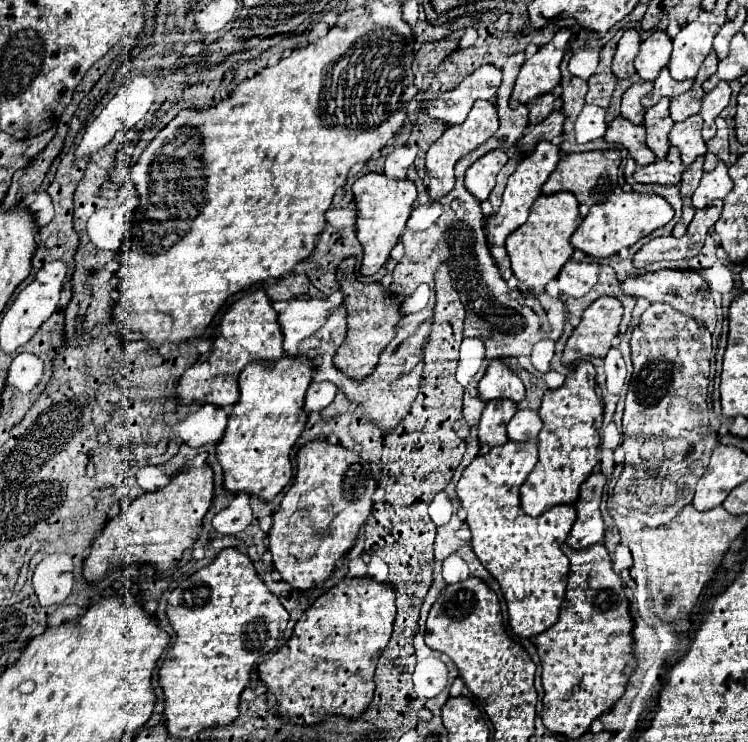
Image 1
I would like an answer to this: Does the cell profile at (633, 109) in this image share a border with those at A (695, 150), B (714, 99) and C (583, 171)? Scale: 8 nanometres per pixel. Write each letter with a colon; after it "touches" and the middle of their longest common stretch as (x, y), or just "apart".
A: apart
B: apart
C: apart

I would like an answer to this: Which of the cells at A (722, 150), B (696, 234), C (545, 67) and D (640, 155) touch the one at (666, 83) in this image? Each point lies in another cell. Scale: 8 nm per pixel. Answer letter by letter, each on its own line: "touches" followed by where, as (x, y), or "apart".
A: apart
B: apart
C: apart
D: apart

